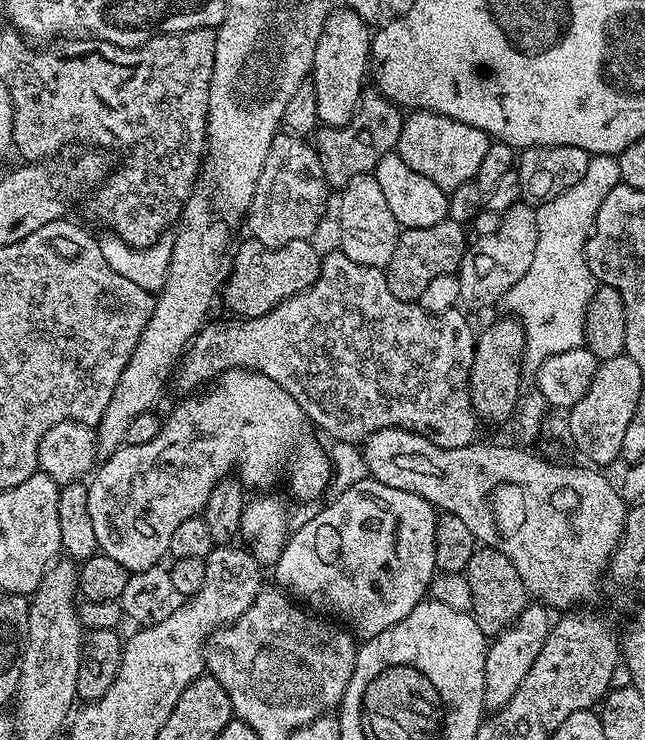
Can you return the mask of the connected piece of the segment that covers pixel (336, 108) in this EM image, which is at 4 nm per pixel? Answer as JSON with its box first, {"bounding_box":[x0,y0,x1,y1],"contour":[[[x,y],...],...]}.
{"bounding_box":[310,8,372,128],"contour":[[[342,8],[328,16],[314,52],[310,78],[315,86],[318,116],[321,125],[343,128],[352,120],[360,104],[365,86],[366,70],[371,61],[372,32],[364,20],[353,11]]]}

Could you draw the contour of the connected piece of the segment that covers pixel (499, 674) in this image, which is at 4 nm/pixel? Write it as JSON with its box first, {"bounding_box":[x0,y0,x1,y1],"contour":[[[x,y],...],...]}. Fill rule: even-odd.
{"bounding_box":[485,602,553,709],"contour":[[[532,602],[522,610],[520,617],[505,632],[495,633],[486,654],[485,709],[504,708],[506,702],[510,702],[510,698],[514,698],[518,686],[522,686],[522,682],[526,679],[526,674],[530,674],[530,666],[534,666],[534,661],[538,658],[542,646],[546,646],[546,638],[550,634],[553,623],[553,613],[543,603]]]}

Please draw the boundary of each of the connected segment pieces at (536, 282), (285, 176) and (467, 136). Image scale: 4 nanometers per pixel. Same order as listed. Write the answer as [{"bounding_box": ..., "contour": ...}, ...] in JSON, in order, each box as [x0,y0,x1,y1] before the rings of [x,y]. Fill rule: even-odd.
[{"bounding_box":[502,156,621,370],"contour":[[[592,156],[578,186],[570,186],[558,198],[545,200],[536,208],[538,246],[530,270],[505,294],[502,307],[524,329],[523,363],[536,370],[544,360],[584,344],[584,315],[598,281],[592,277],[584,247],[598,218],[598,206],[621,183],[620,162],[614,156]]]},{"bounding_box":[246,142,330,248],"contour":[[[308,142],[301,148],[288,148],[284,156],[280,150],[273,151],[267,165],[262,170],[258,178],[258,186],[254,190],[254,198],[250,202],[246,213],[248,228],[251,239],[262,242],[262,246],[271,248],[281,248],[295,240],[306,240],[315,237],[316,227],[320,224],[320,219],[324,216],[324,207],[328,204],[330,189],[320,161],[320,153],[315,147],[311,148]]]},{"bounding_box":[396,110,489,190],"contour":[[[416,110],[405,119],[396,152],[402,162],[406,162],[406,166],[418,170],[418,174],[423,174],[425,178],[430,178],[434,186],[451,190],[462,186],[462,182],[475,180],[478,166],[482,166],[482,158],[486,155],[489,143],[488,133],[481,128],[458,122],[441,112]]]}]

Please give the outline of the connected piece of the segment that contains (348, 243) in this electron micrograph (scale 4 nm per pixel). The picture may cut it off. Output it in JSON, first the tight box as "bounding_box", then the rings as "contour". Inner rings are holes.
{"bounding_box":[339,174,401,269],"contour":[[[358,174],[358,178],[346,182],[340,196],[340,244],[339,251],[354,262],[371,268],[387,269],[390,258],[394,258],[394,246],[401,234],[401,227],[378,186],[375,174]]]}

